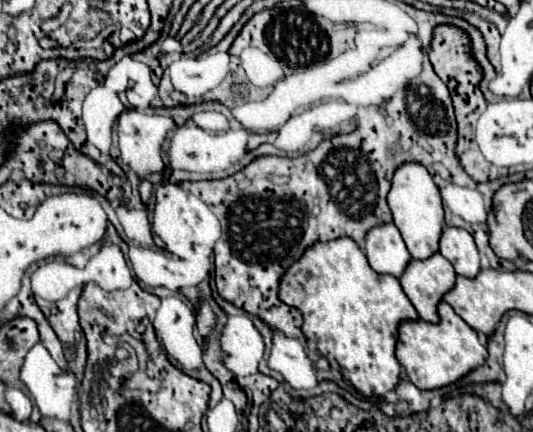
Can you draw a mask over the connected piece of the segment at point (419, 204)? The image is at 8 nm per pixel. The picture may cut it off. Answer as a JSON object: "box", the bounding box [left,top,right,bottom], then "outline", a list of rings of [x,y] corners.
{"box":[388,163,444,259],"outline":[[[402,163],[392,177],[392,187],[388,191],[388,207],[394,217],[410,255],[414,259],[428,259],[438,251],[438,239],[444,227],[444,211],[440,201],[440,191],[422,163]]]}

